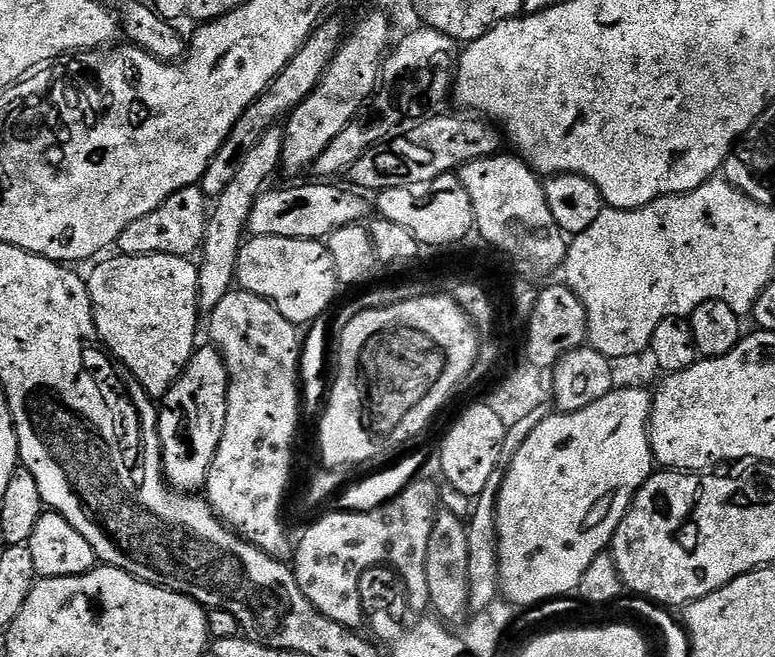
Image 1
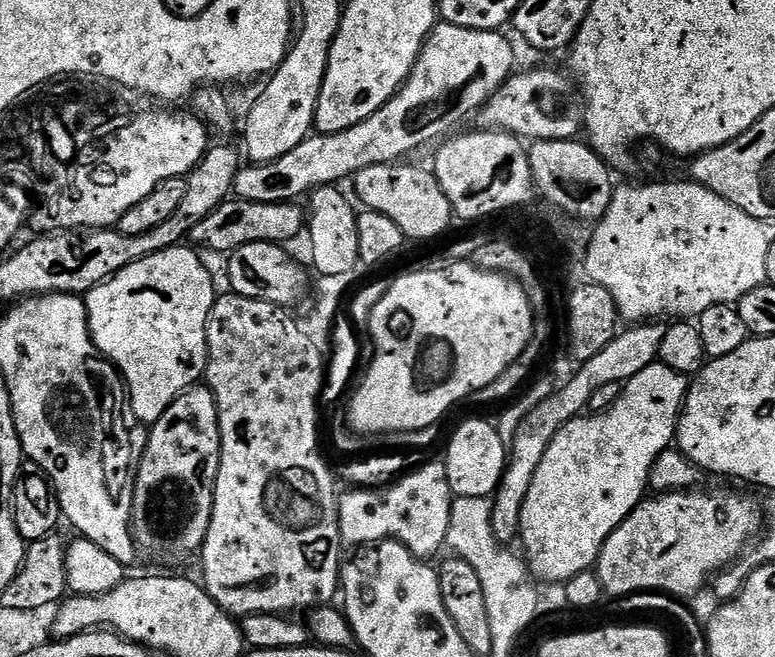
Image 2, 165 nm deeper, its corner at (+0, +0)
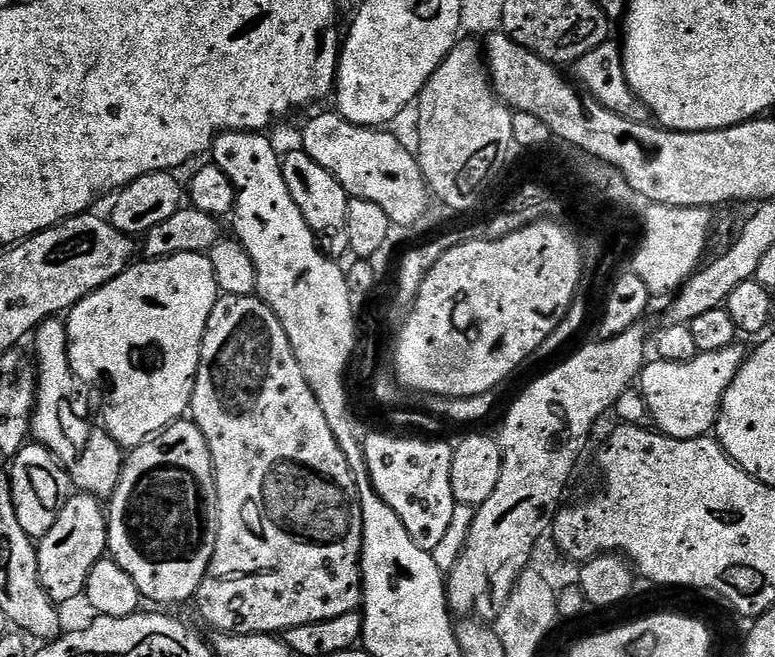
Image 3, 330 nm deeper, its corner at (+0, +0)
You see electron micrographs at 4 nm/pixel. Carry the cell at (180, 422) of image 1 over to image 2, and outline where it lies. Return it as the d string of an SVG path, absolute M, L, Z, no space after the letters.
M193 386L183 392L158 418L158 422L151 425L148 436L148 445L144 448L144 457L139 457L138 467L134 472L136 489L134 490L134 502L132 503L132 536L136 540L136 547L141 553L149 552L152 556L157 556L160 560L184 560L187 556L195 557L204 546L204 539L210 530L210 518L212 517L212 507L214 506L214 486L218 478L218 466L220 465L220 427L218 426L218 410L216 409L216 399L207 386Z

